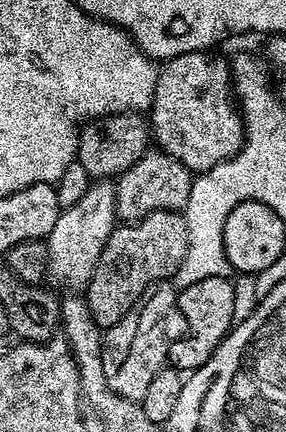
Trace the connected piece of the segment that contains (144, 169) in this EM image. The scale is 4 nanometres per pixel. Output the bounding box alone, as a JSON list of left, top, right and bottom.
[115,151,195,223]

